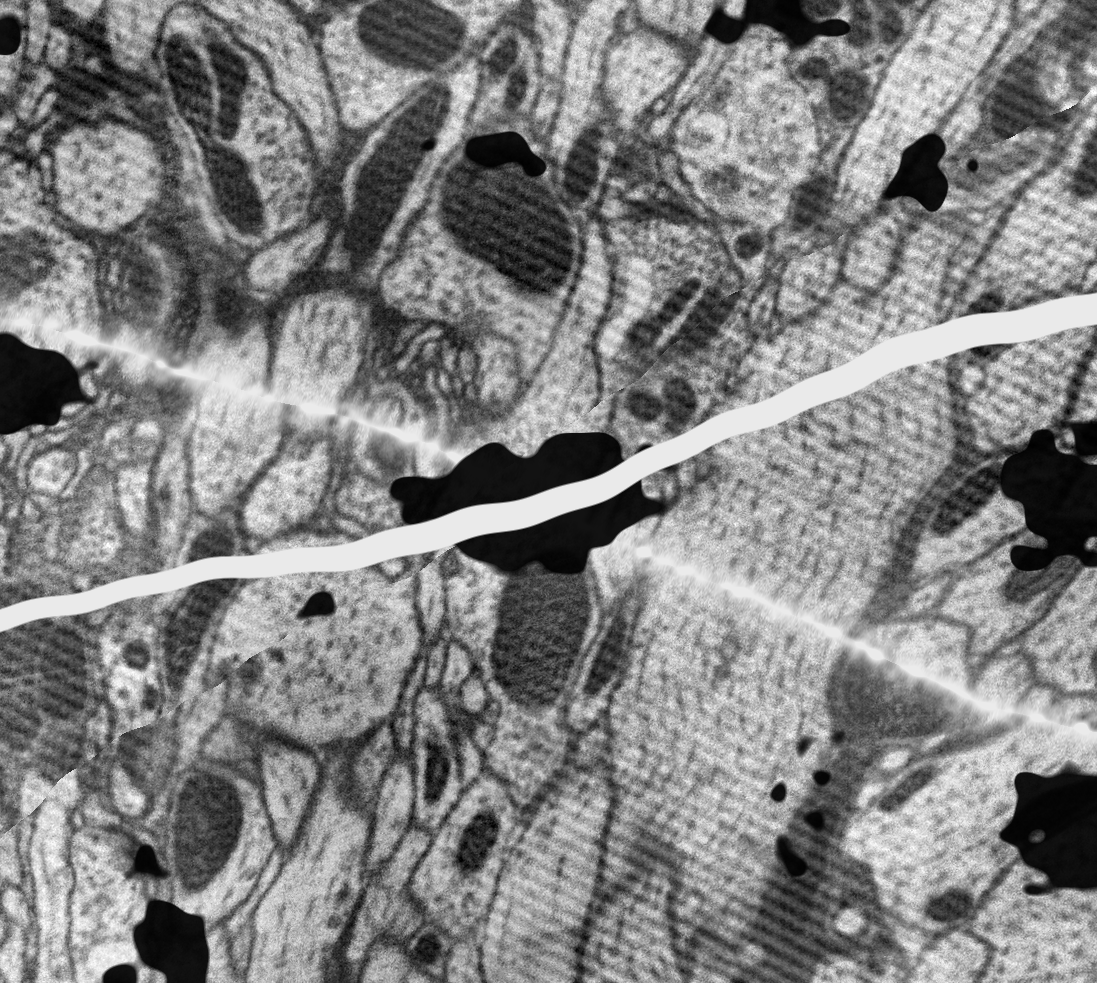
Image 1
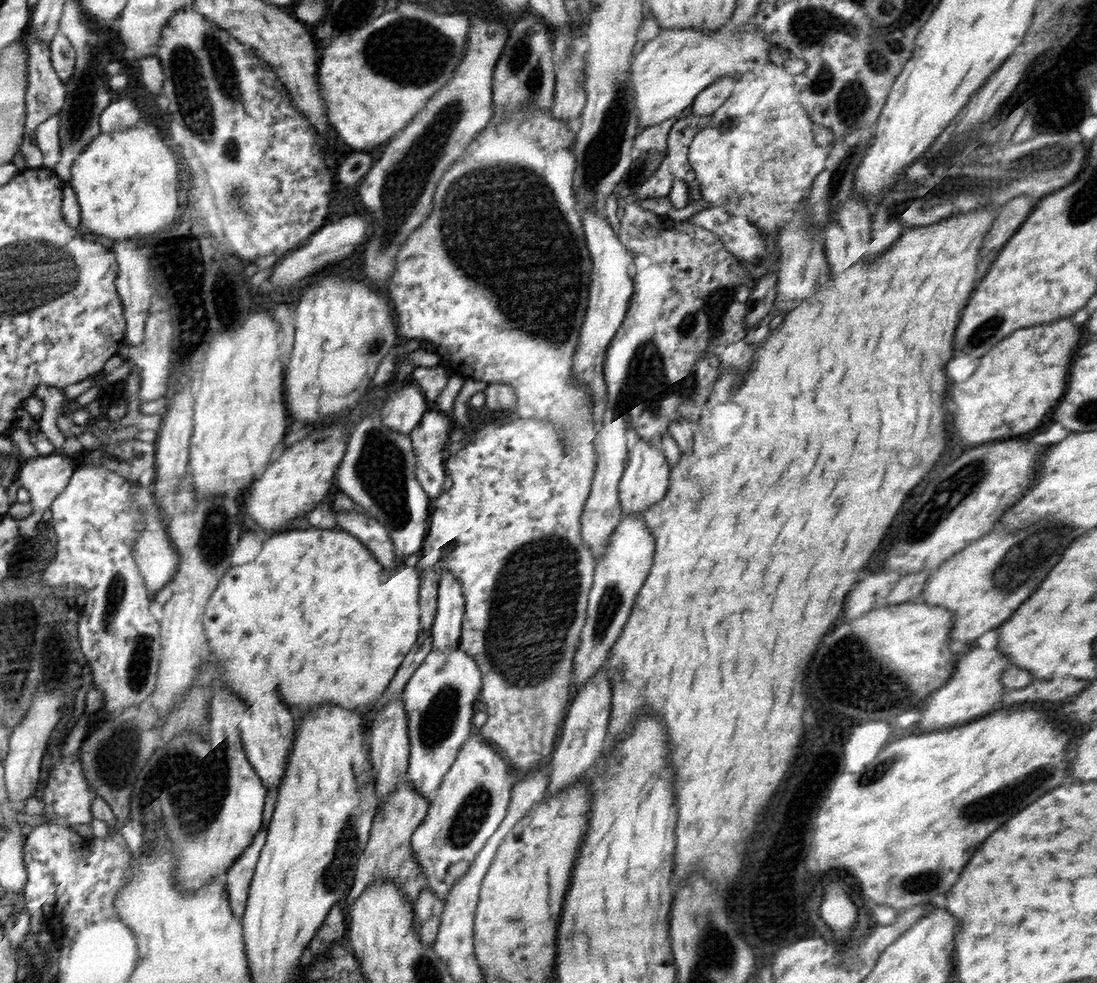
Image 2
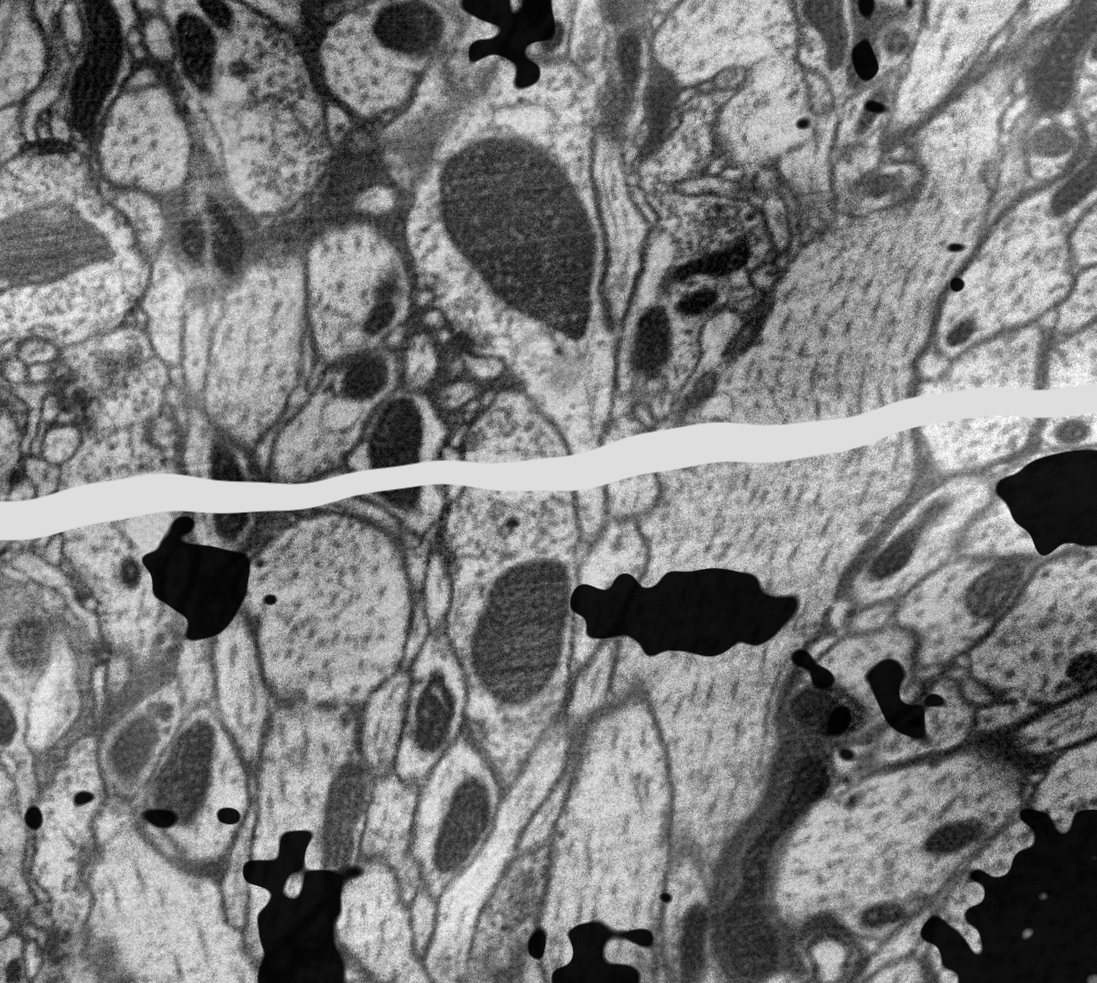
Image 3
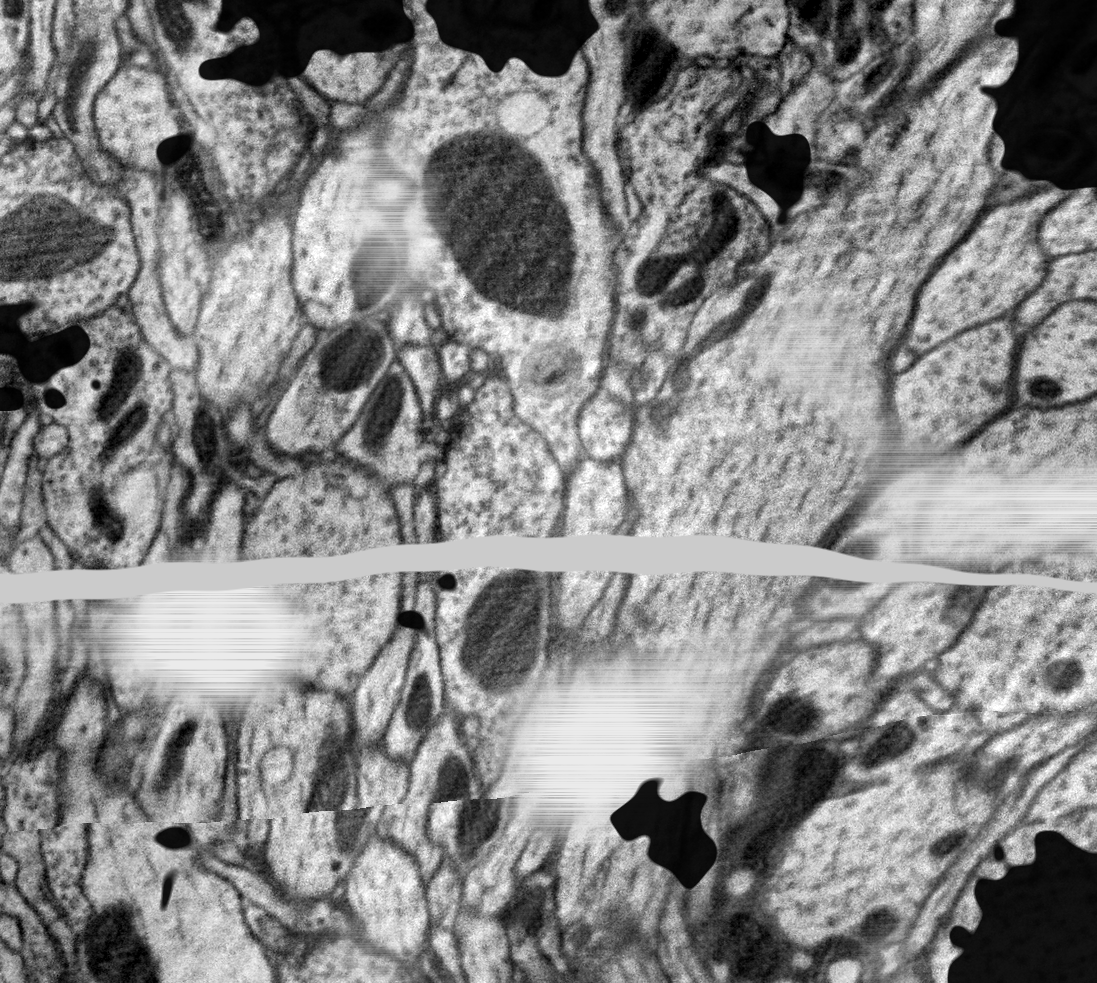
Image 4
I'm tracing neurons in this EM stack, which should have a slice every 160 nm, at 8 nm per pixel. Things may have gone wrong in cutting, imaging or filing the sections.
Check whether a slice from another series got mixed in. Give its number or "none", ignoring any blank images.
none

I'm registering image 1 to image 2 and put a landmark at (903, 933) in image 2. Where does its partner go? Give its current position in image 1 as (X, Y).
(916, 962)

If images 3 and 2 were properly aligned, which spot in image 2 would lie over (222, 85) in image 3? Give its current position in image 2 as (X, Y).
(211, 110)

